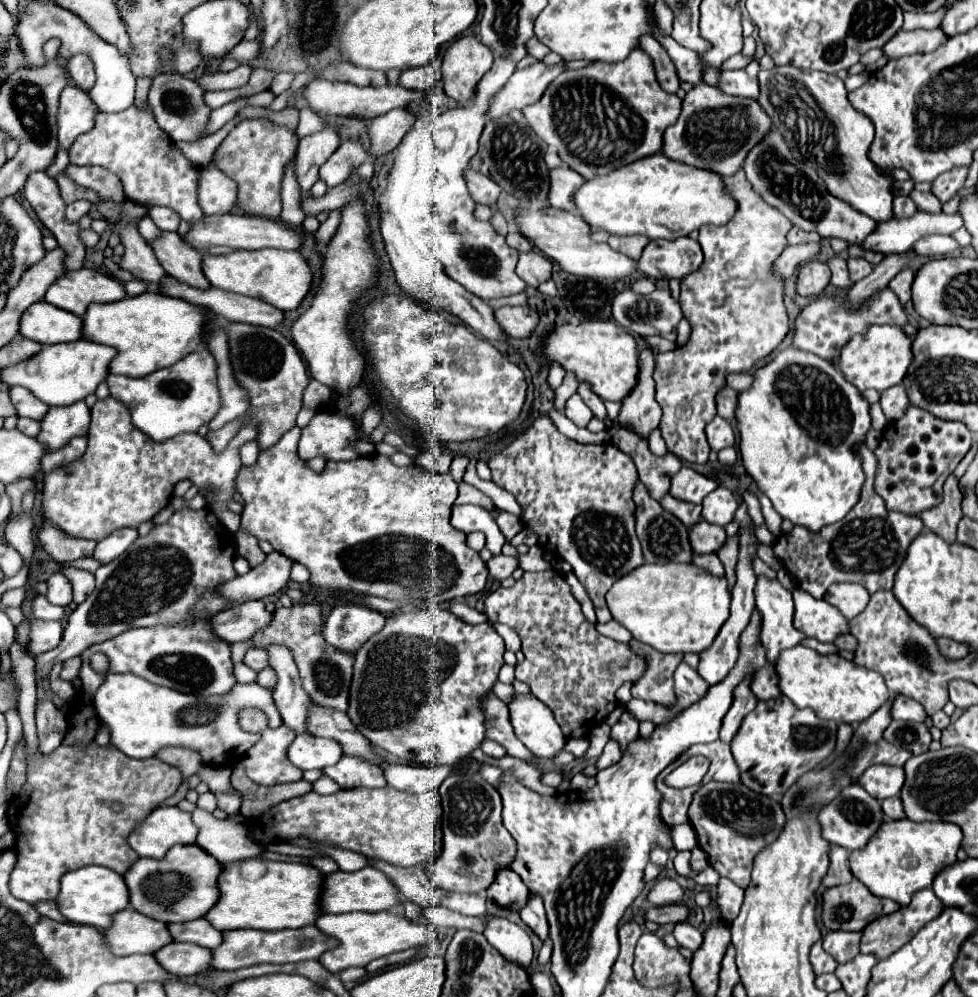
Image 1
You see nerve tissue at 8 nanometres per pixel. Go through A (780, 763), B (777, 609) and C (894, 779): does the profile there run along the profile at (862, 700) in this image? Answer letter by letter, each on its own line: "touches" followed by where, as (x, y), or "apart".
A: touches (808, 708)
B: touches (785, 649)
C: apart

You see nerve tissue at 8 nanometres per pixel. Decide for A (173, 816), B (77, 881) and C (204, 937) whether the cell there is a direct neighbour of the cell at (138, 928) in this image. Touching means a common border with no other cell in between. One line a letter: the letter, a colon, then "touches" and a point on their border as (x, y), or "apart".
A: apart
B: touches (113, 915)
C: touches (170, 933)

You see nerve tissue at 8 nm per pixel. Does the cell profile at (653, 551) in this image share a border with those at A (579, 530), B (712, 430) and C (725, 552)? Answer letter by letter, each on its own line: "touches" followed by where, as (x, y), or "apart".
A: touches (635, 522)
B: apart
C: apart

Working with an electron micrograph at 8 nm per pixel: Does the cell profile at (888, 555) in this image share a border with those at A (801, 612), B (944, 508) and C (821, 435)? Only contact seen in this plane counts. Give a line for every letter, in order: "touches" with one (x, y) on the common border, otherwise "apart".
A: touches (808, 593)
B: touches (922, 521)
C: touches (854, 504)

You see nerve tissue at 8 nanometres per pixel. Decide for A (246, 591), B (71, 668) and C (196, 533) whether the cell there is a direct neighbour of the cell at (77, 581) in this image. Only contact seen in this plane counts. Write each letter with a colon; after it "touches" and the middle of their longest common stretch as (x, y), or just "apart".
A: apart
B: apart
C: touches (93, 589)

